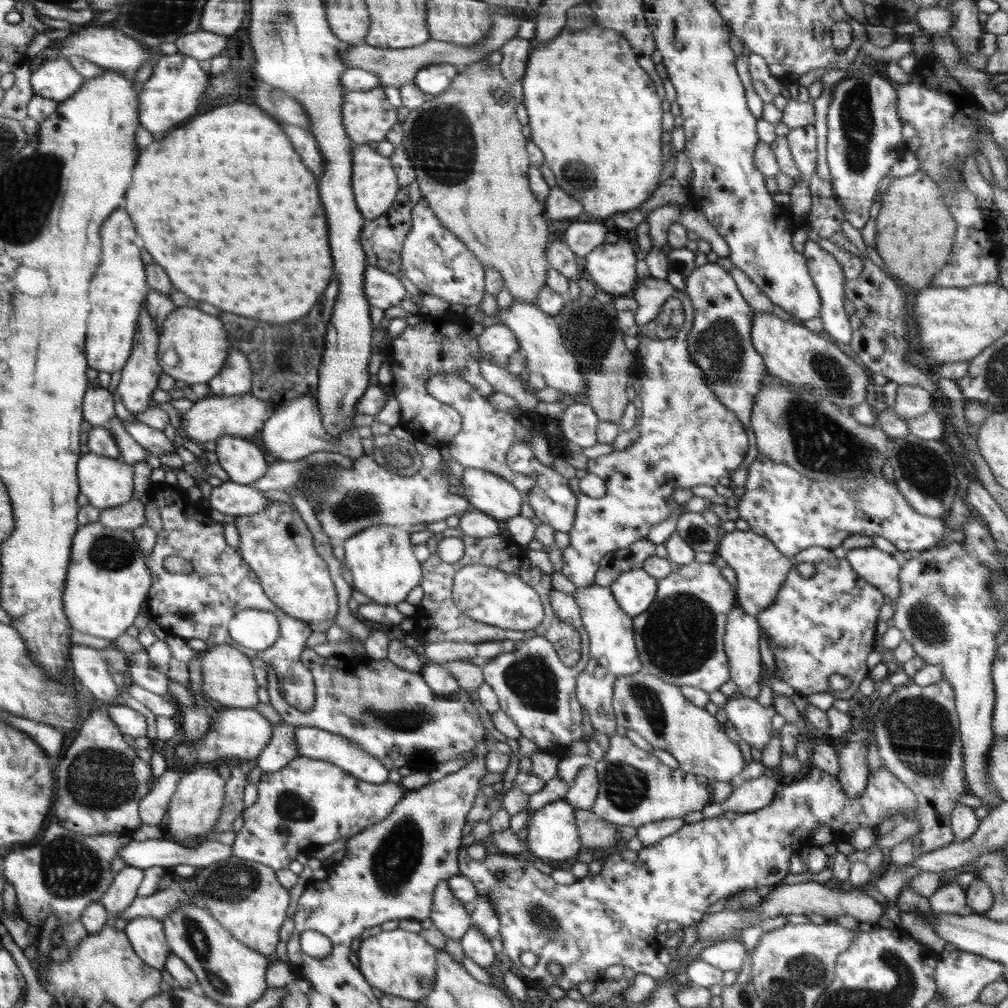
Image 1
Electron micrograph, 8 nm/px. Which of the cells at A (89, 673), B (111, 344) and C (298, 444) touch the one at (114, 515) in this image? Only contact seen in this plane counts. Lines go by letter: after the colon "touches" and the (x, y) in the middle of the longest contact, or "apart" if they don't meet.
A: apart
B: apart
C: apart

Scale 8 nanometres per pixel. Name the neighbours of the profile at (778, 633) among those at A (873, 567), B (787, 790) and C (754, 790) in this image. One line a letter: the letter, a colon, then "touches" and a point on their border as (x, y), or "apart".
A: touches (862, 577)
B: apart
C: apart

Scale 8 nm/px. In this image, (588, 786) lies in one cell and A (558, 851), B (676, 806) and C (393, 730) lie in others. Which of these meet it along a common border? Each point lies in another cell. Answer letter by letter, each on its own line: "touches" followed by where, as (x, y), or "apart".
A: touches (569, 803)
B: touches (598, 787)
C: apart

